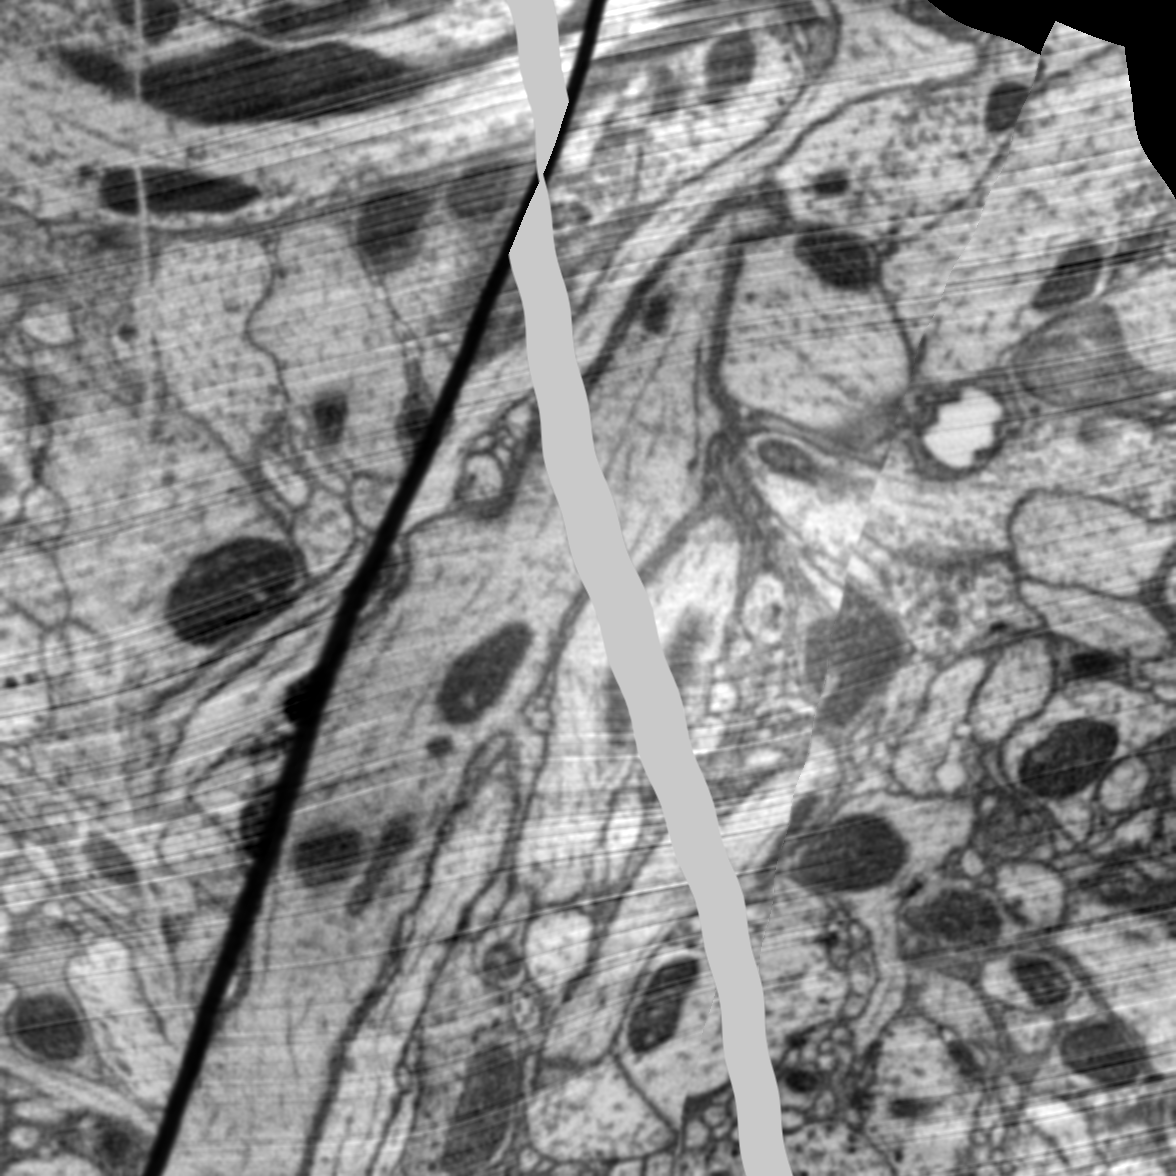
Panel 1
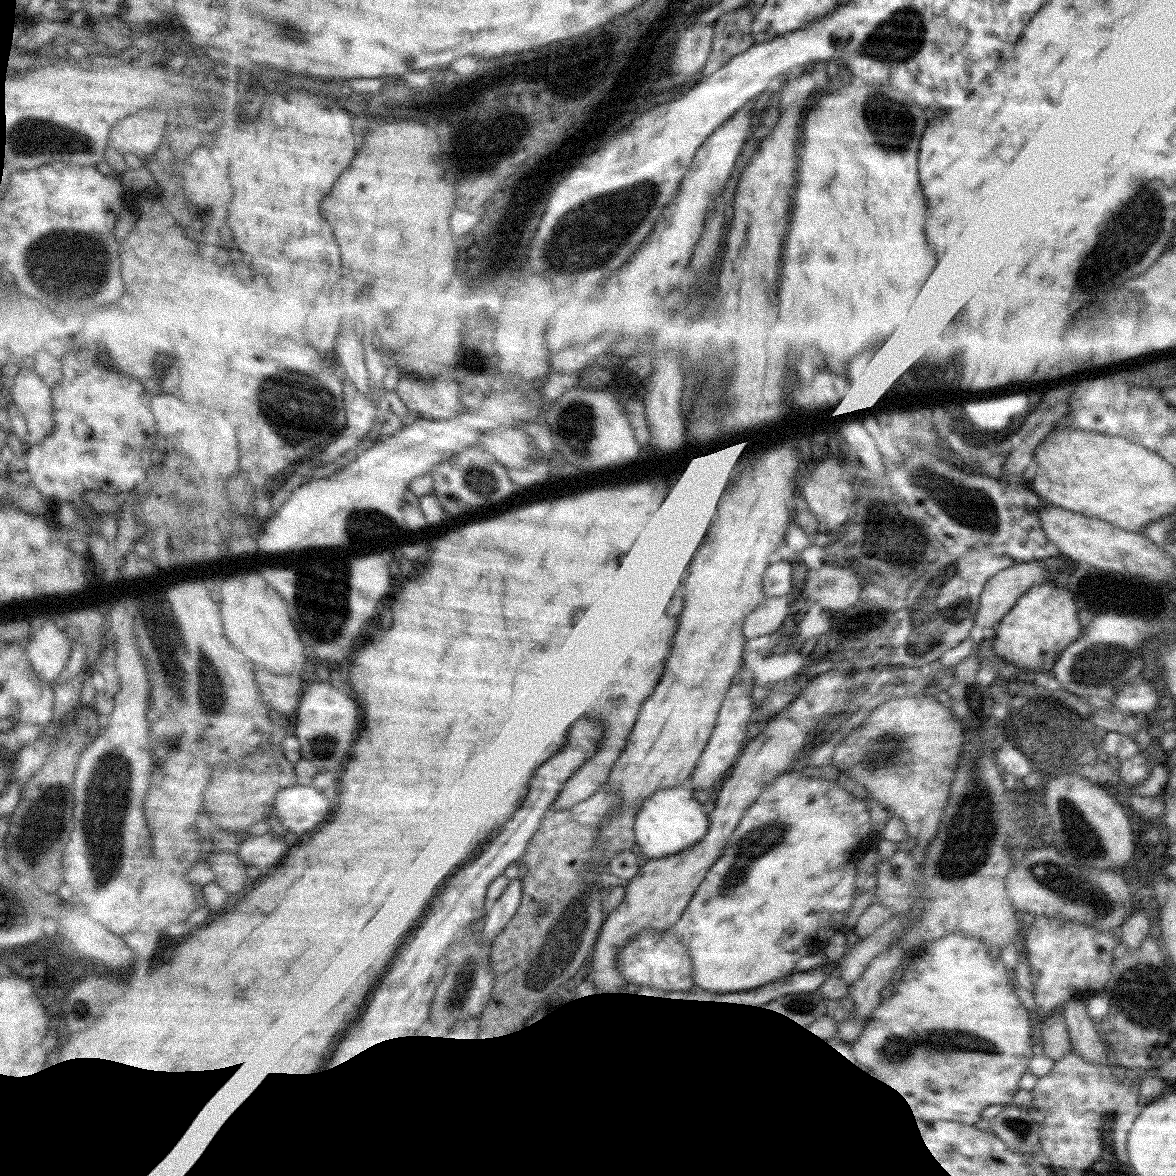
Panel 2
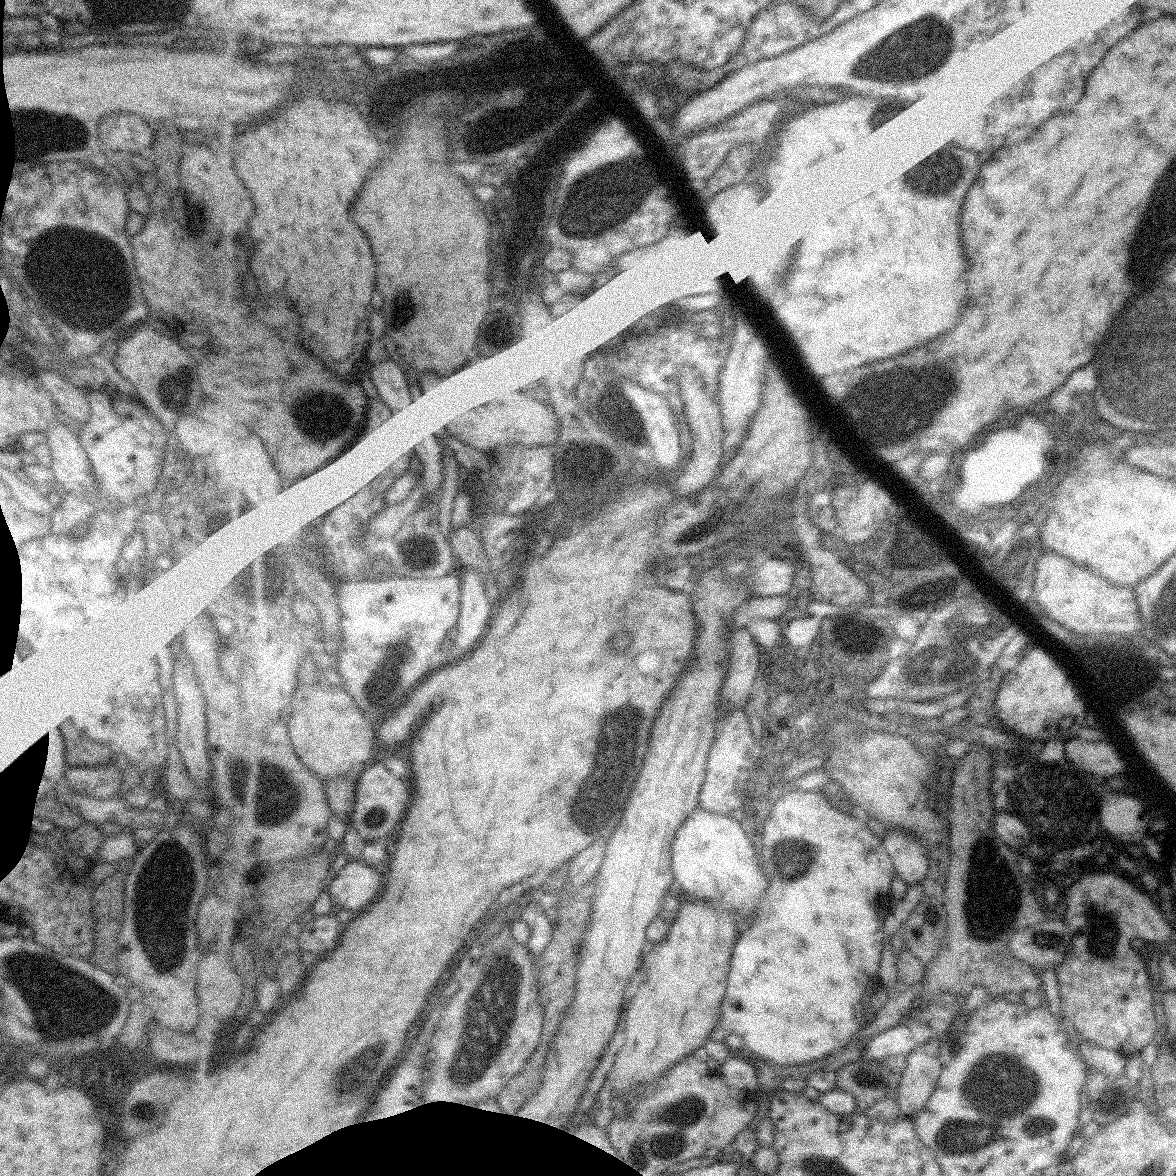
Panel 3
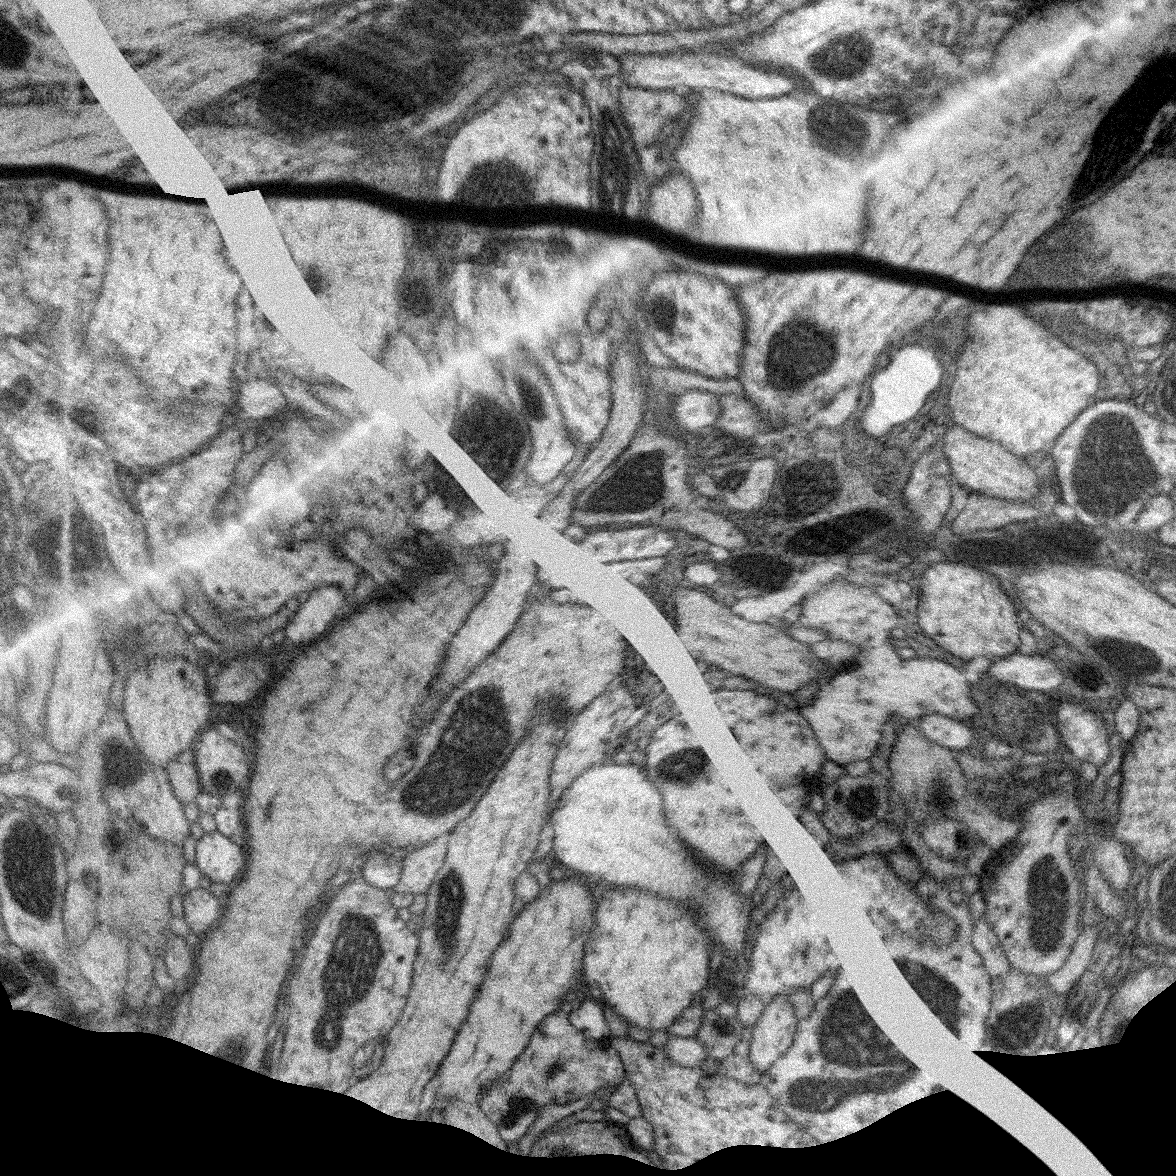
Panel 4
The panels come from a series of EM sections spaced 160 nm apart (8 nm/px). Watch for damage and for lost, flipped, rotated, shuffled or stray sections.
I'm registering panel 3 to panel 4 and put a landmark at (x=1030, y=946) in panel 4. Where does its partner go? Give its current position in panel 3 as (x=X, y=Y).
(x=1118, y=1023)

